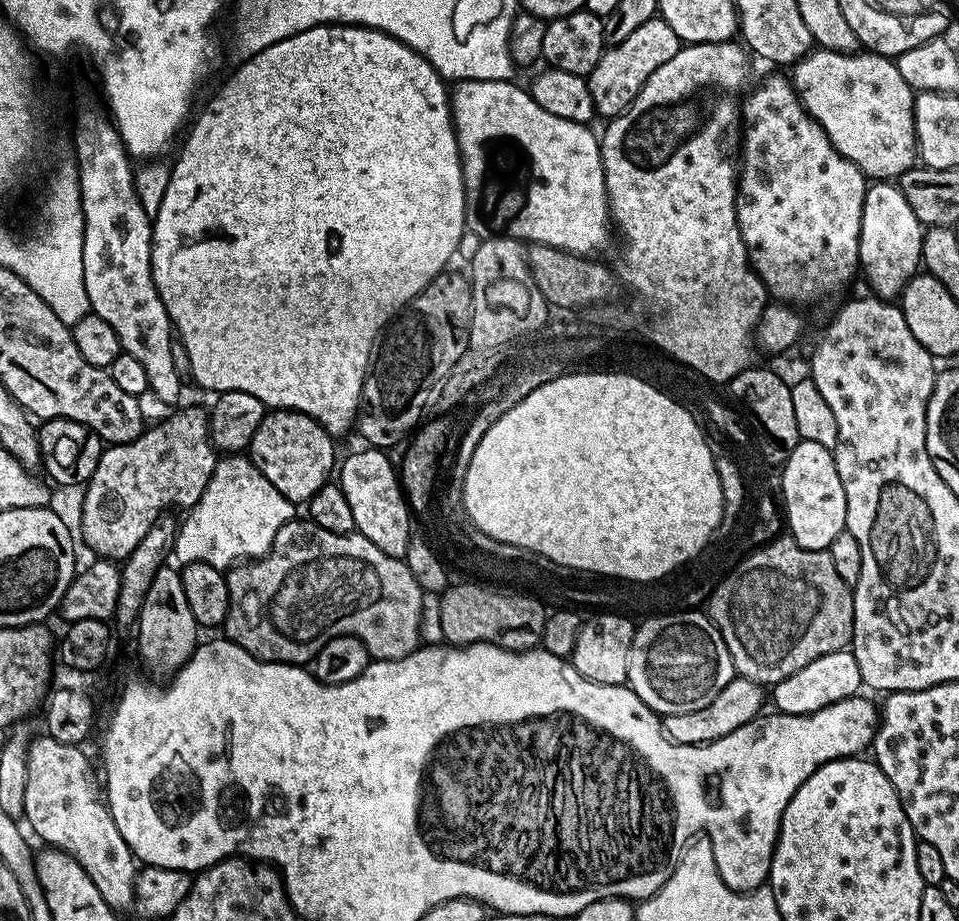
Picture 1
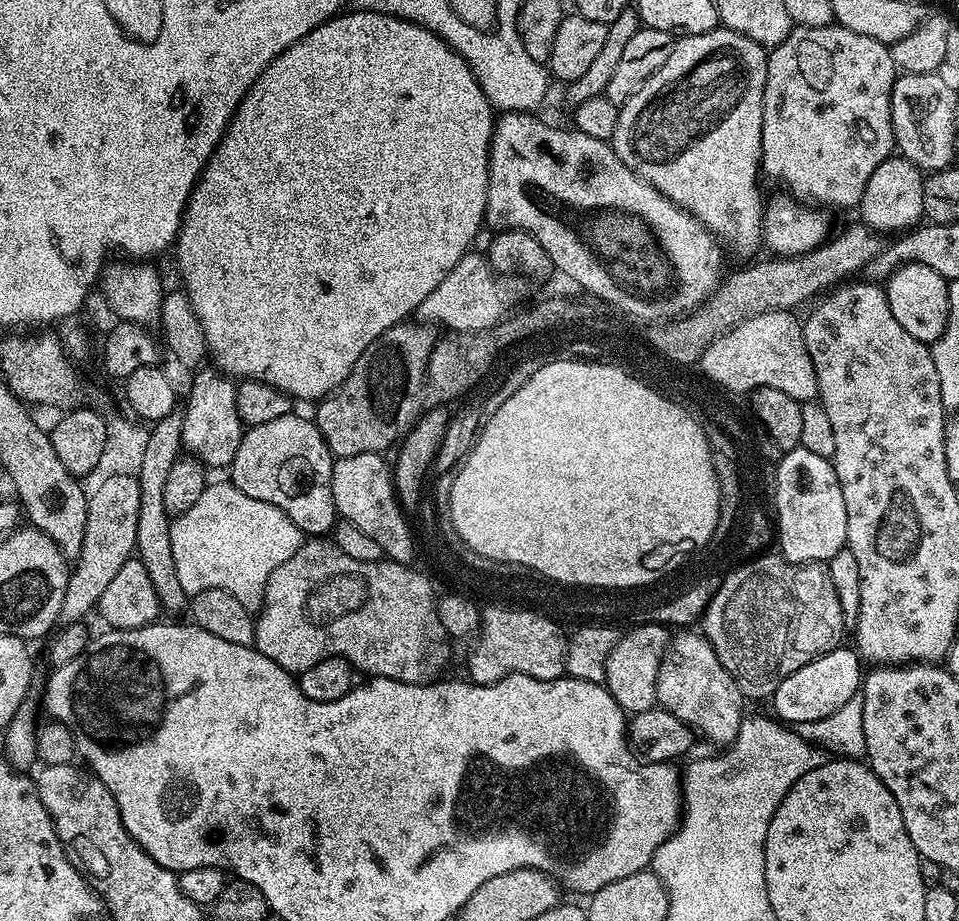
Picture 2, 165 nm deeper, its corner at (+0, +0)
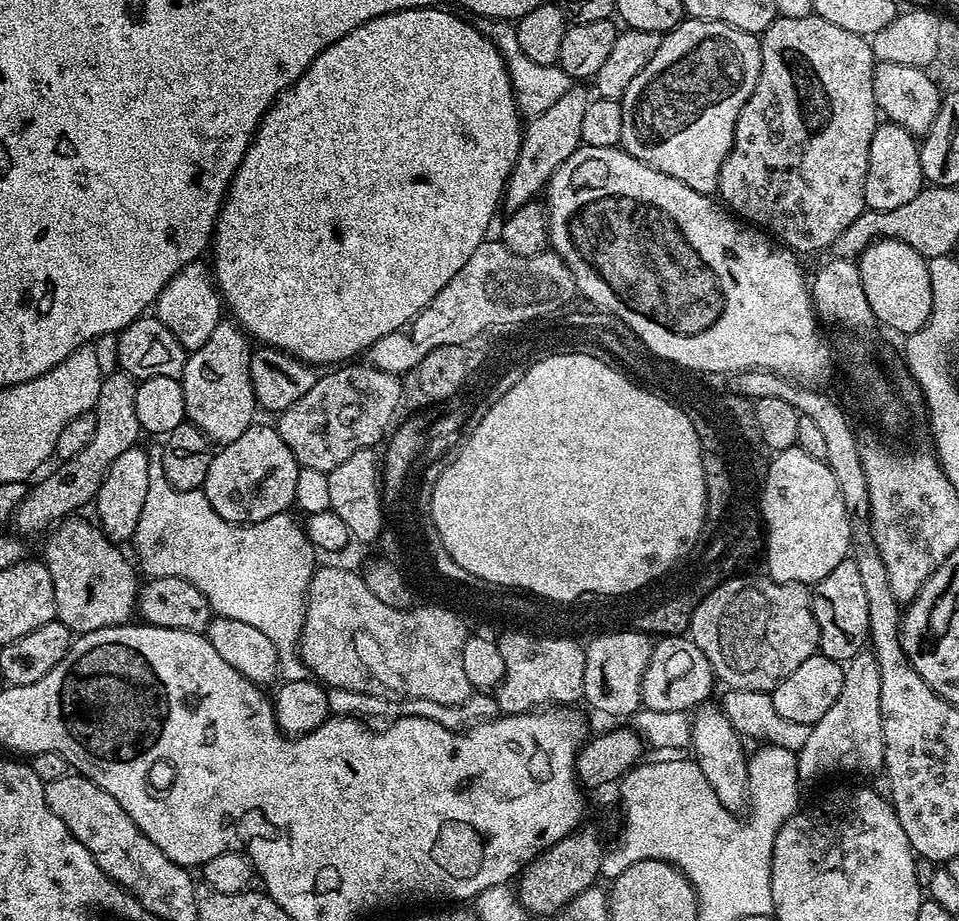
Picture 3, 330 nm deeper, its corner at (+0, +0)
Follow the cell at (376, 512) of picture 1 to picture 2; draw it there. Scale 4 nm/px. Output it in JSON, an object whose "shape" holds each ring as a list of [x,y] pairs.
{"shape":[[[379,452],[339,457],[332,466],[334,506],[343,519],[354,522],[358,530],[374,538],[374,542],[382,546],[387,559],[395,560],[397,564],[411,565],[412,555],[417,555],[418,544],[416,540],[412,541],[414,532],[411,527],[408,529],[409,517],[400,506],[393,469],[389,461],[387,464],[384,459],[385,457]]]}

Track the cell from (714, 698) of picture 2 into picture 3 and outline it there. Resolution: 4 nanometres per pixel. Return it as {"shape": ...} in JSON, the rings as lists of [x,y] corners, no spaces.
{"shape":[[[705,702],[695,709],[691,725],[691,751],[696,763],[700,765],[702,774],[706,774],[706,782],[710,782],[710,790],[718,794],[718,802],[722,802],[722,806],[726,806],[728,812],[743,813],[750,800],[746,752],[744,756],[745,741],[731,725],[724,710],[715,703],[712,705],[712,702]]]}

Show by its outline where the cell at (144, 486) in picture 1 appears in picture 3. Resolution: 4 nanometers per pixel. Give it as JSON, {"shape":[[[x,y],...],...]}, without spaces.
{"shape":[[[224,318],[218,326],[214,326],[214,334],[210,334],[210,338],[206,338],[200,348],[193,348],[188,353],[184,375],[179,379],[182,394],[186,398],[186,420],[198,430],[202,430],[202,434],[206,434],[213,445],[223,446],[234,442],[234,438],[246,434],[248,427],[257,419],[258,405],[250,374],[250,358],[253,351],[248,333],[239,324]]]}

